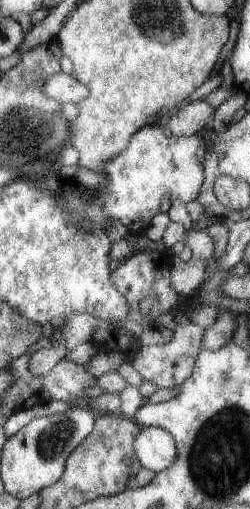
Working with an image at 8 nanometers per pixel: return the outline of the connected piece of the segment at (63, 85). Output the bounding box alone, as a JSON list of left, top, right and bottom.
[42,72,88,103]

